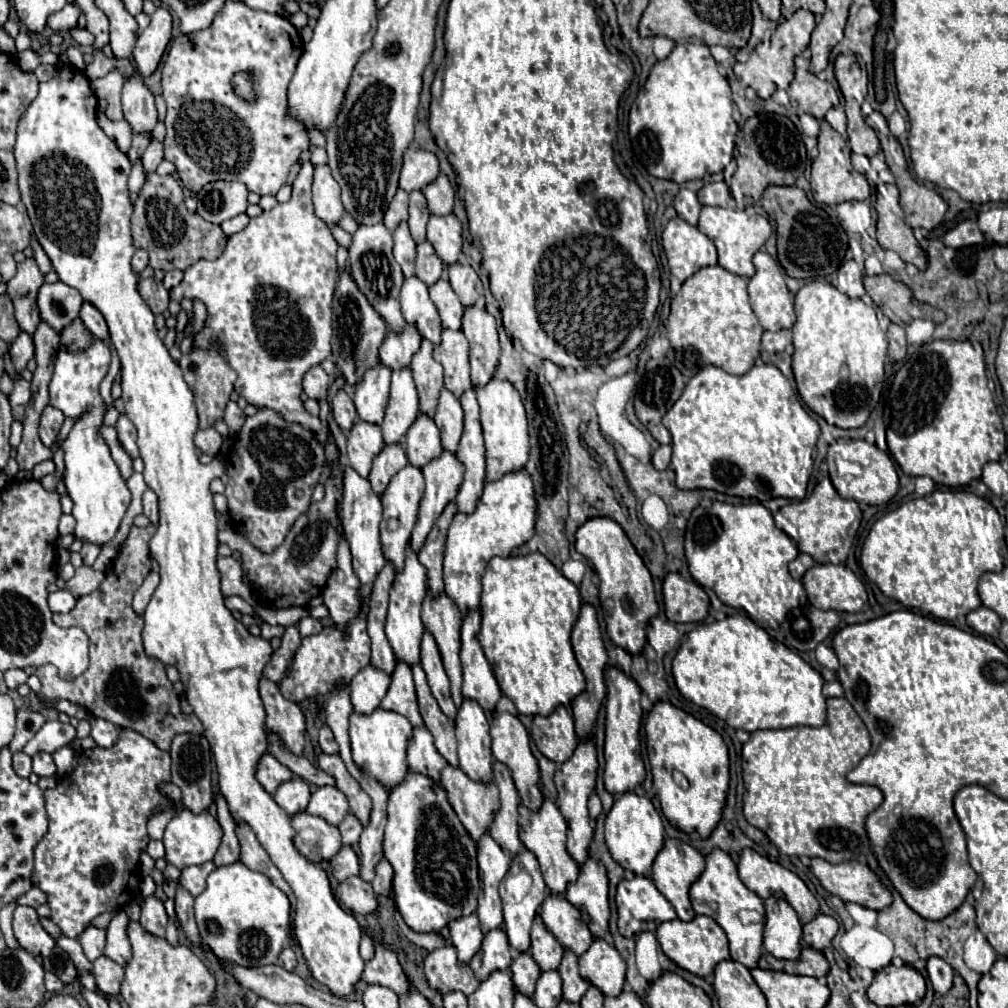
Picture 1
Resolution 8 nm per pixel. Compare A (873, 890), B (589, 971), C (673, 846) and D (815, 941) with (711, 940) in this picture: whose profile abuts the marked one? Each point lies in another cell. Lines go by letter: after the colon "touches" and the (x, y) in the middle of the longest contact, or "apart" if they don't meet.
A: apart
B: apart
C: touches (686, 920)
D: apart

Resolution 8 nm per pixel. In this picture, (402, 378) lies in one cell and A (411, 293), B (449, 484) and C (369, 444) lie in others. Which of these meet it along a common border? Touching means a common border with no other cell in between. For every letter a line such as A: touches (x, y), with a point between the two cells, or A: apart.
A: apart
B: apart
C: touches (382, 435)

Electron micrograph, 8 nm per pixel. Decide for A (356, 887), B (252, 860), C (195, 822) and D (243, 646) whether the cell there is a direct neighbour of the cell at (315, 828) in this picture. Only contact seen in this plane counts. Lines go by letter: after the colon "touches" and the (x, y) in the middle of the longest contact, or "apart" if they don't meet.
A: apart
B: apart
C: apart
D: touches (297, 848)

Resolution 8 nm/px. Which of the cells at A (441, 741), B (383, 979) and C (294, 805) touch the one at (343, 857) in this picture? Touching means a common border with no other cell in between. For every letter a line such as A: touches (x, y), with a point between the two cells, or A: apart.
A: apart
B: apart
C: apart

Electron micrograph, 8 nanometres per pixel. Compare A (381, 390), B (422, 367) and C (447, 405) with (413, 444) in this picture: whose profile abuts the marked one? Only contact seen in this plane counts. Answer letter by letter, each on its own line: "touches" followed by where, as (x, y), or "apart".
A: apart
B: touches (427, 415)
C: touches (439, 434)

